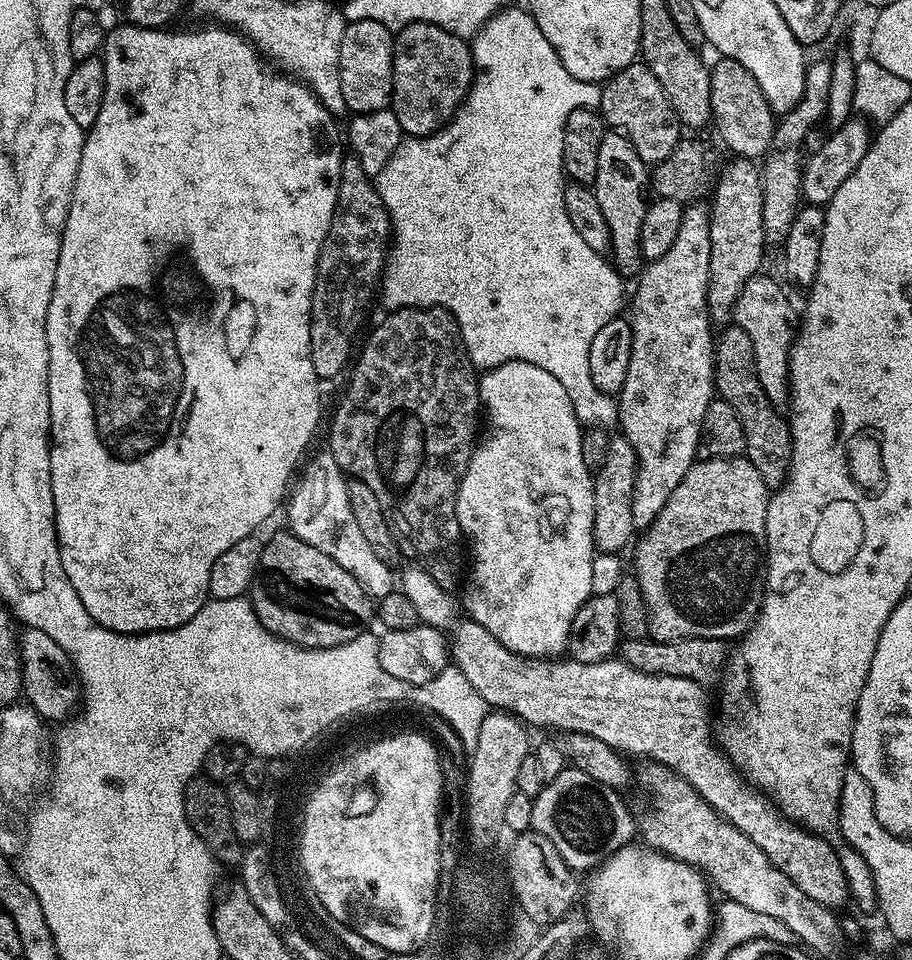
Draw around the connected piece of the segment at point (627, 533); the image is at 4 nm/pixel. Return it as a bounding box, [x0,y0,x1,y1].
[592,434,637,553]

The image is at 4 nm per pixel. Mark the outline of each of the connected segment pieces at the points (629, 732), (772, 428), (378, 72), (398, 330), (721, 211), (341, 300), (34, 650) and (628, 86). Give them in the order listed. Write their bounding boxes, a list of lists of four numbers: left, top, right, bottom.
[[450,618,850,910],[714,322,792,490],[340,20,393,114],[326,308,481,590],[708,158,764,321],[310,154,390,382],[19,627,82,722],[598,62,682,166]]

